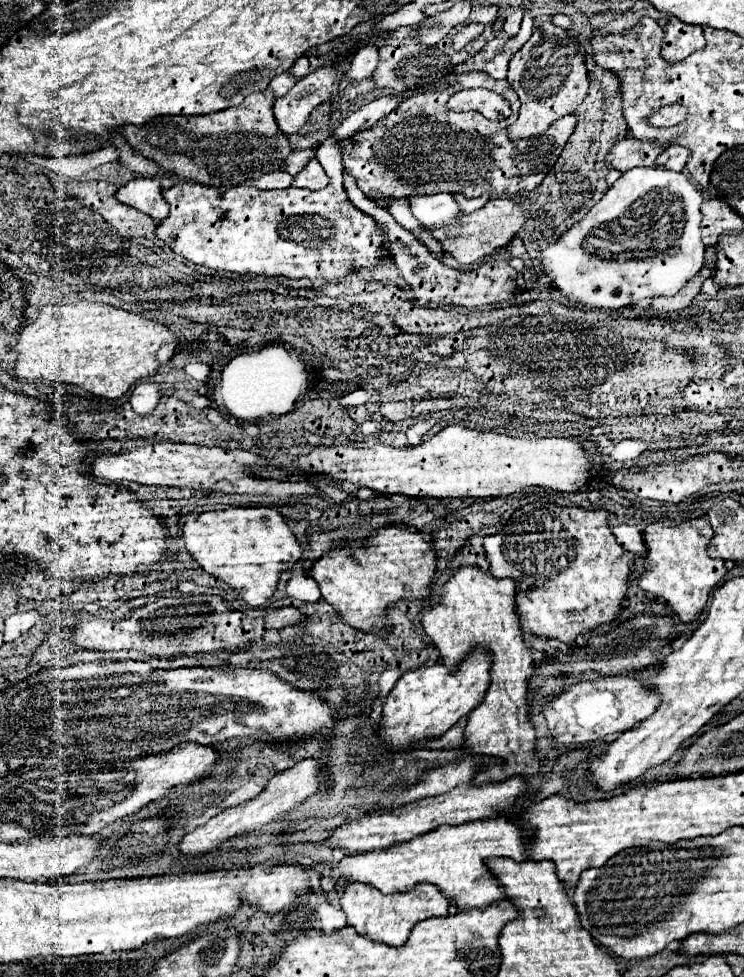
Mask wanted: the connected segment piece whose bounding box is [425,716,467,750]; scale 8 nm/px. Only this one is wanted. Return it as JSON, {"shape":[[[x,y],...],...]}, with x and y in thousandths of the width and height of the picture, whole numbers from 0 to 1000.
{"shape":[[[622,733],[603,749],[598,749],[595,753],[590,755],[579,755],[571,759],[574,766],[579,768],[590,768],[590,766],[622,766],[622,759],[625,759],[625,743],[628,743],[628,735]]]}

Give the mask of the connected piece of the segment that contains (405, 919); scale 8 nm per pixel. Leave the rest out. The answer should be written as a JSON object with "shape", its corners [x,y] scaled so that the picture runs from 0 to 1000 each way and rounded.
{"shape":[[[466,905],[461,909],[458,929],[466,936],[466,948],[477,950],[485,958],[534,970],[547,964],[552,950],[558,946],[582,938],[601,938],[603,921],[579,905],[563,905],[552,913],[520,915],[520,917],[493,905]]]}

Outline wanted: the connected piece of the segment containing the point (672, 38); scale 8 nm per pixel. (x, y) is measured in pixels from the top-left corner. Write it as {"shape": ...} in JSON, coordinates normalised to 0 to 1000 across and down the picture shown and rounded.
{"shape":[[[899,18],[894,27],[894,39],[891,39],[891,59],[894,61],[918,61],[929,53],[948,47],[945,31],[942,27],[921,25],[910,18]]]}

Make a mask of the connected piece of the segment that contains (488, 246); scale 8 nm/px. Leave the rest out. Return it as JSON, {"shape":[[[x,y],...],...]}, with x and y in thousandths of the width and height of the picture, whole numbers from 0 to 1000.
{"shape":[[[665,203],[665,205],[657,205],[647,215],[638,215],[636,219],[620,219],[622,237],[617,242],[601,242],[598,237],[585,233],[579,233],[579,237],[593,248],[595,256],[603,262],[609,262],[620,270],[636,270],[657,262],[663,256],[681,252],[695,242],[695,237],[706,231],[708,225],[711,225],[711,217],[706,209],[684,205],[684,203]]]}

